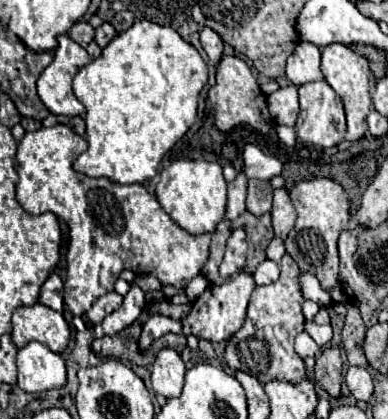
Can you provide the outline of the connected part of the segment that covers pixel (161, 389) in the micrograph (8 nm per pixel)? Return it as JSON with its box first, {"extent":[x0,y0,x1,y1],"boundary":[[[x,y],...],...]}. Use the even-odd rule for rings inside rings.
{"extent":[151,349,185,397],"boundary":[[[161,349],[151,365],[151,385],[157,395],[177,397],[183,387],[185,363],[175,349]]]}

